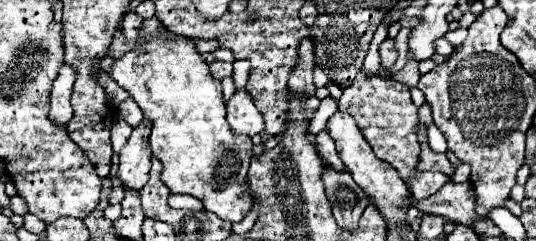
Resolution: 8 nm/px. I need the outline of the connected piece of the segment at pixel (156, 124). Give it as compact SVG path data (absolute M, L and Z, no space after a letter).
M157 17L145 19L139 29L139 39L135 47L115 61L109 73L139 105L143 117L151 121L151 149L153 155L163 163L161 181L169 187L171 193L187 193L203 201L205 209L215 213L225 221L241 221L253 207L251 197L247 195L247 169L251 161L251 137L231 133L231 127L225 119L225 101L221 93L221 81L209 73L209 65L203 55L197 51L193 37L175 35L169 29L161 27Z

